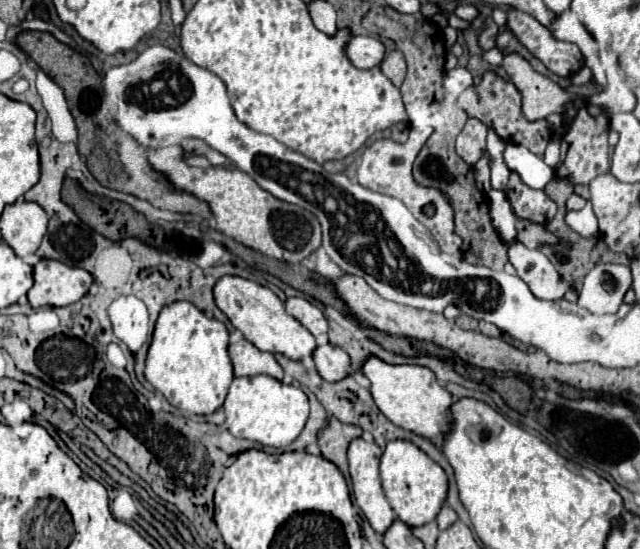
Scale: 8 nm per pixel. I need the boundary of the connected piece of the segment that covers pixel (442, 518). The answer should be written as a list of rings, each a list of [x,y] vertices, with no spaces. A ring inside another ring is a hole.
[[[443,503],[443,507],[441,507],[441,511],[439,511],[439,515],[437,515],[437,523],[439,523],[439,529],[443,531],[443,529],[447,529],[451,523],[455,523],[457,521],[457,513],[449,507],[449,503]]]

